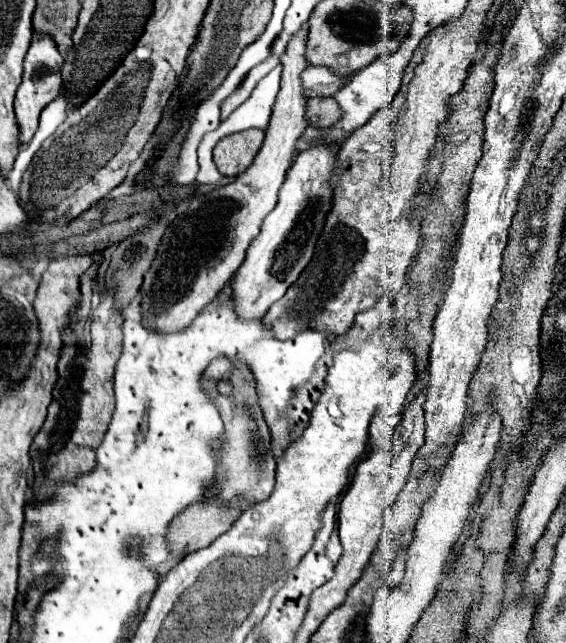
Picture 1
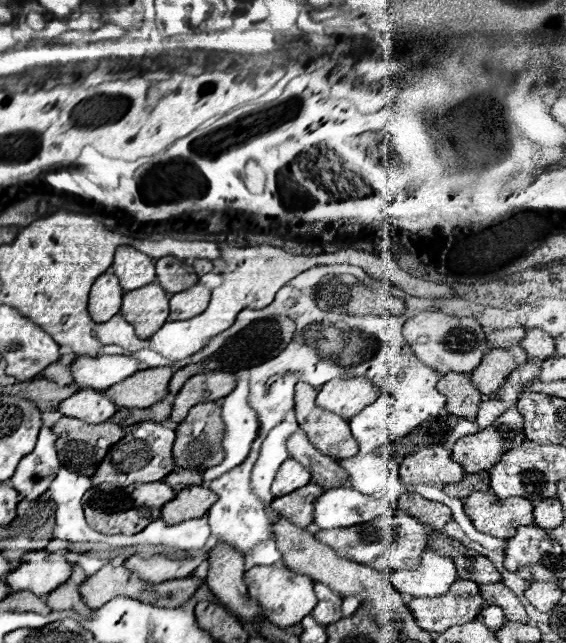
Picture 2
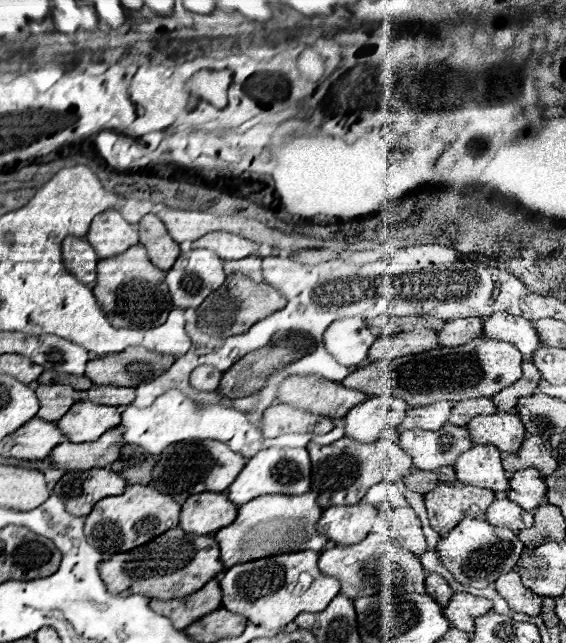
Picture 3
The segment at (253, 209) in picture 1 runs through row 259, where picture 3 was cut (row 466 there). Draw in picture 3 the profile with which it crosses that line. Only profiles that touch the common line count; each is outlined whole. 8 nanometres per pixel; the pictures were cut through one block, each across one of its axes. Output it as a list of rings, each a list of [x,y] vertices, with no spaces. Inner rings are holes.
[[[182,440],[168,446],[154,466],[154,480],[150,482],[158,492],[184,502],[192,494],[200,492],[224,492],[236,480],[240,470],[246,466],[246,458],[228,450],[216,440]]]

